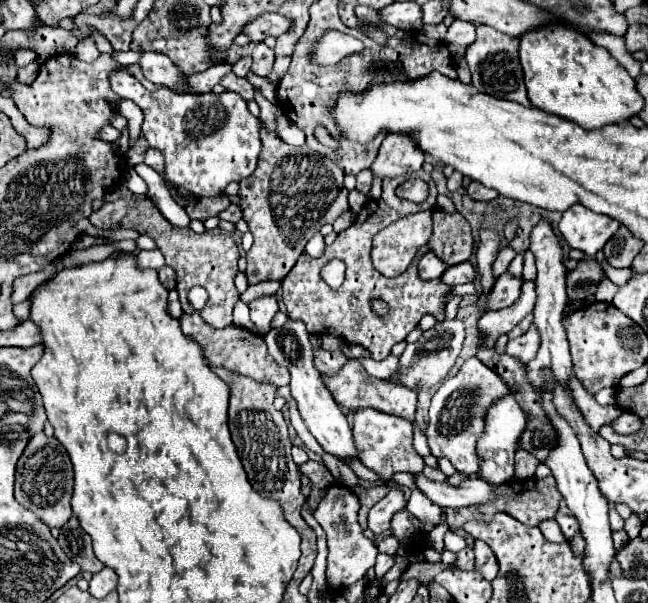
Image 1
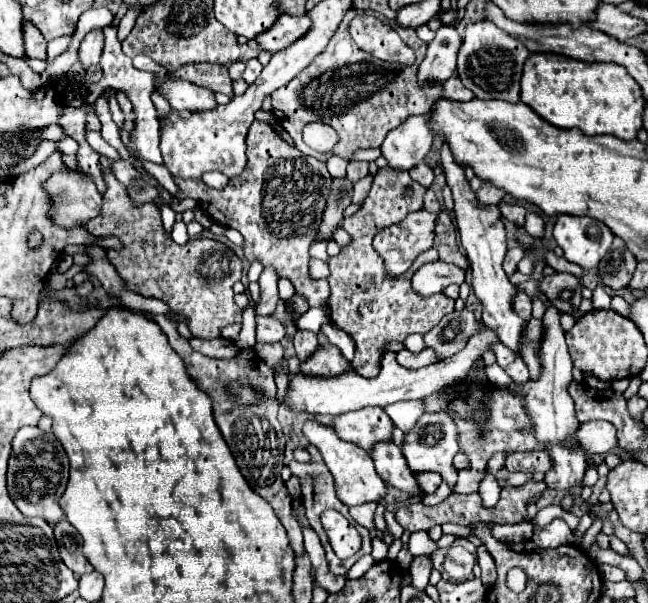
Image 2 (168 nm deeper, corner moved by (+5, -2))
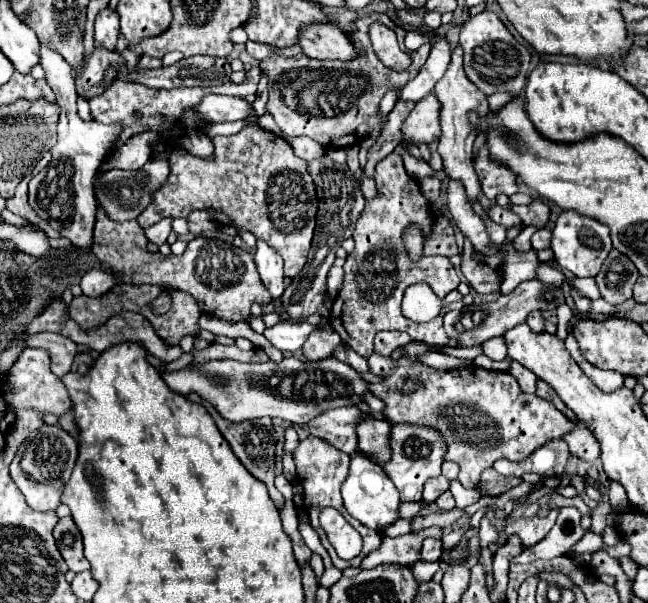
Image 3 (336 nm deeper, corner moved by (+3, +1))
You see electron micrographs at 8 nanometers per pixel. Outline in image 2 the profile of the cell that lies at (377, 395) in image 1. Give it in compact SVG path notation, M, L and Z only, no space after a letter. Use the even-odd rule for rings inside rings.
M332 343L318 345L318 349L300 363L300 371L304 375L338 375L338 371L346 371L350 361L344 359L340 349Z

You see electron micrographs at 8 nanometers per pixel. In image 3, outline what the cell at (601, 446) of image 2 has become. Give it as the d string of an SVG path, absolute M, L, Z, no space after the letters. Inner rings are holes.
M378 354L368 358L368 366L372 374L384 376L382 382L370 384L370 388L374 396L384 400L386 418L392 424L412 422L440 430L448 442L446 460L460 466L458 480L464 488L474 488L480 472L490 468L498 458L524 460L548 440L560 440L574 428L586 426L582 420L566 418L560 410L548 404L548 400L522 392L516 378L512 378L508 372L494 372L478 366L434 370L420 362L392 362L390 358ZM406 378L422 380L424 386L410 396L404 396L398 390Z

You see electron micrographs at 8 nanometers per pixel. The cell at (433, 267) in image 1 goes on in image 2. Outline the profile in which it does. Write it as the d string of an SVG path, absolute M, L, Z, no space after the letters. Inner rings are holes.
M438 261L438 263L428 263L426 267L420 267L420 271L416 271L416 275L412 277L412 287L420 295L434 295L434 293L440 293L444 287L448 287L450 283L460 285L464 277L466 277L464 269Z

